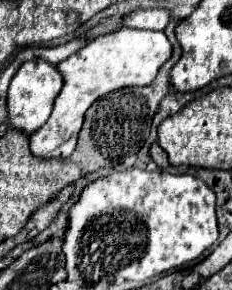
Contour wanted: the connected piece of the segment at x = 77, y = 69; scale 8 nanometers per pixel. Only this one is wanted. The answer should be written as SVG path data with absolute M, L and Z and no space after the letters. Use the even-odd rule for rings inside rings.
M123 27L115 33L97 37L65 61L57 63L57 69L63 75L63 89L47 123L29 135L31 153L39 159L69 157L75 149L77 133L83 125L83 115L91 107L91 103L115 89L149 85L155 79L159 67L171 57L171 51L171 43L163 31Z

